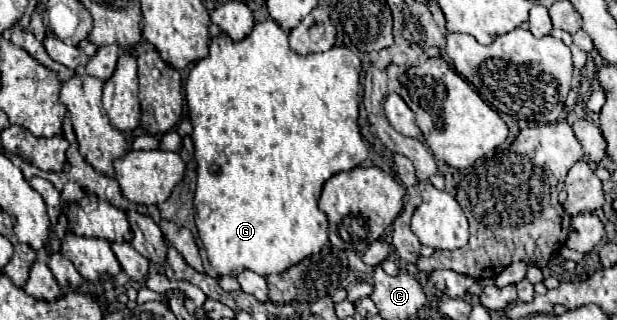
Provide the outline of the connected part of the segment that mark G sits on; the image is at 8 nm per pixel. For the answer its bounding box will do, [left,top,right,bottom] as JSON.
[185,20,367,276]

